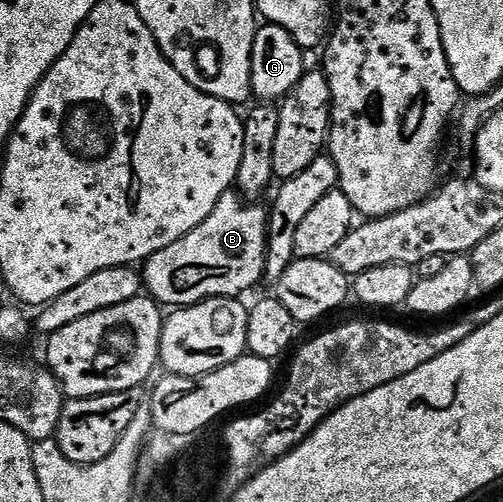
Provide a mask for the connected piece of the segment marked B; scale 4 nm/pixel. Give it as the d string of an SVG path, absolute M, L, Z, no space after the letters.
M231 192L220 196L216 208L192 232L180 236L176 244L168 244L160 252L147 258L140 273L144 283L144 290L155 302L166 308L181 308L194 306L203 302L205 298L238 298L245 290L250 290L259 281L263 281L266 273L266 252L268 249L268 235L270 223L268 210L264 206L249 206L243 195Z

